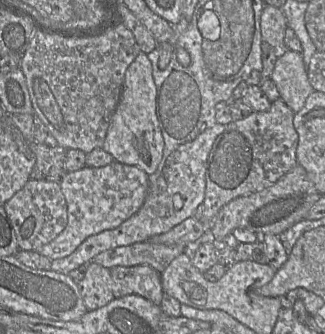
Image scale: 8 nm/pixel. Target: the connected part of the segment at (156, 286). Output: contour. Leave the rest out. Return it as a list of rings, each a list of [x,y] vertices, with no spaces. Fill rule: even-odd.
[[[148,265],[115,266],[110,269],[115,298],[139,295],[160,305],[164,295],[160,273]]]

